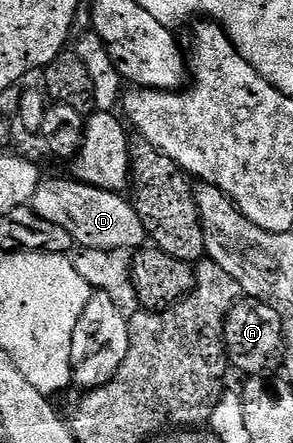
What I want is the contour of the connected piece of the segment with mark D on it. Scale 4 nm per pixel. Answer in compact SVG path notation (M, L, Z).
M72 176L46 177L39 184L31 205L36 214L43 216L43 220L51 220L51 224L59 224L59 228L71 232L78 247L86 250L133 252L146 245L147 235L143 228L143 220L139 220L132 201L128 197L121 197L125 196L111 190L89 186Z

